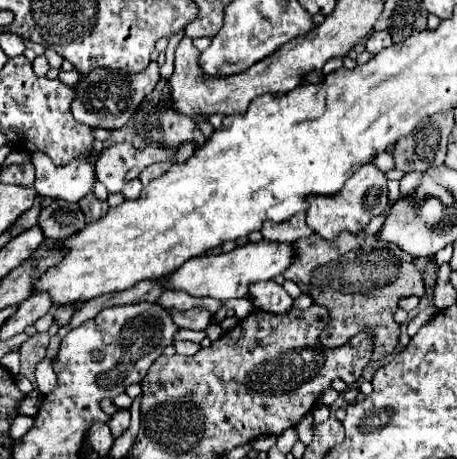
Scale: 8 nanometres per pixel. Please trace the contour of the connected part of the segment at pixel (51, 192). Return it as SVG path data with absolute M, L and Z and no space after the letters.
M31 154L31 158L37 170L35 190L43 198L79 202L95 186L95 160L91 154L67 166L55 166L45 154Z

